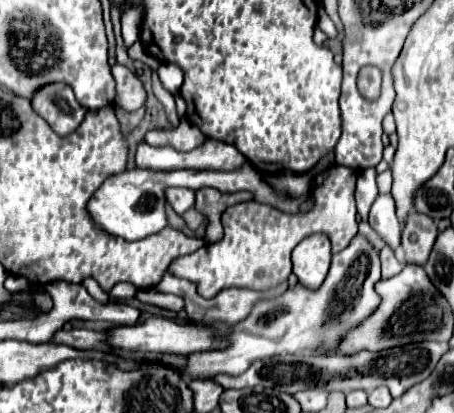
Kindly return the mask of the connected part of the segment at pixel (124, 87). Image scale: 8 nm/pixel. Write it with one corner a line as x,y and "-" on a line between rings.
113,65
113,79
115,79
115,105
125,111
137,111
145,103
145,89
135,73
131,73
123,65

